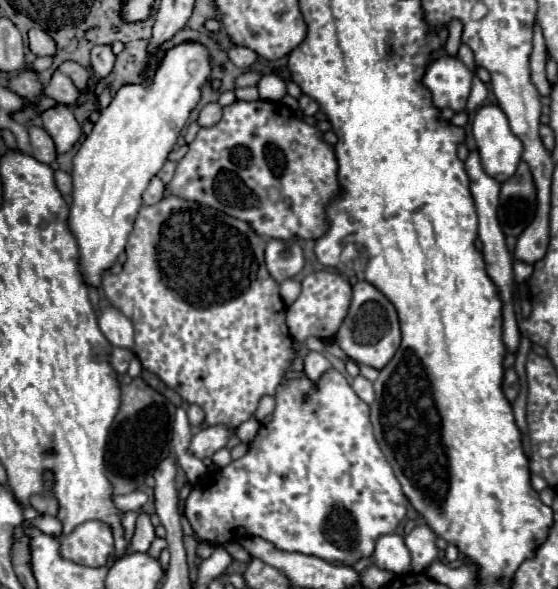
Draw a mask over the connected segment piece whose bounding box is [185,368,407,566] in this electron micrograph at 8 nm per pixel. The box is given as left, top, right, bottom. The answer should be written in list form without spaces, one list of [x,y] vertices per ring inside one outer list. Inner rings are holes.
[[[333,368],[329,372],[325,372],[325,376],[321,376],[321,380],[309,380],[305,374],[301,378],[285,380],[283,384],[279,384],[279,388],[275,392],[275,400],[277,400],[277,406],[271,414],[271,420],[261,424],[255,440],[249,444],[247,454],[239,460],[229,462],[225,468],[207,474],[197,484],[193,484],[191,494],[185,500],[185,516],[191,524],[191,528],[195,530],[195,534],[203,542],[209,542],[209,544],[225,544],[225,542],[231,542],[231,532],[245,532],[249,536],[261,536],[261,538],[273,542],[279,550],[311,554],[311,556],[317,556],[317,558],[331,562],[331,564],[351,566],[359,558],[369,558],[375,550],[377,538],[383,534],[393,534],[397,530],[399,522],[405,518],[405,512],[407,512],[407,500],[405,500],[405,494],[401,492],[401,484],[397,482],[391,466],[387,464],[387,460],[385,460],[385,456],[383,456],[383,452],[381,452],[381,448],[373,436],[373,426],[369,422],[369,406],[353,392],[347,378]]]

